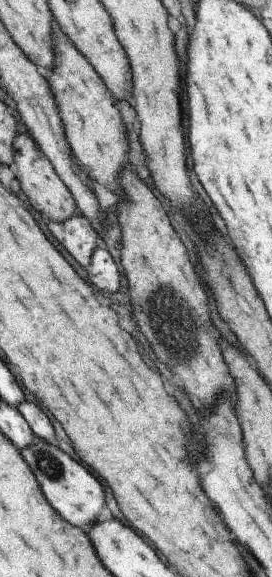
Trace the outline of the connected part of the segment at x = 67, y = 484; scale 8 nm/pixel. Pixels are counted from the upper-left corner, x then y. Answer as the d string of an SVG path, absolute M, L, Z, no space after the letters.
M33 436L33 444L21 454L31 466L37 482L41 484L41 490L47 502L55 508L55 512L59 512L59 516L63 516L63 520L87 532L87 528L91 528L95 522L99 522L104 517L101 512L107 506L107 498L105 498L105 490L101 482L91 472L87 472L83 466L79 466L71 456L43 442L39 436Z

